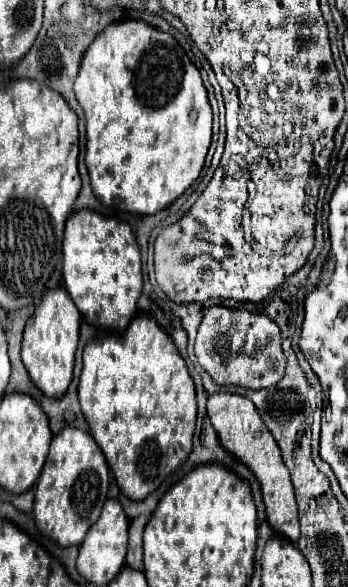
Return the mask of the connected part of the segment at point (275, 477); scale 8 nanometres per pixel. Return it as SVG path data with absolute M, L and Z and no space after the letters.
M216 393L208 397L208 417L218 433L222 447L232 455L236 455L260 481L270 527L278 533L284 533L292 543L296 543L300 537L300 525L298 525L298 507L290 483L290 473L282 461L278 443L274 441L264 421L260 419L256 407L246 397L232 393Z

